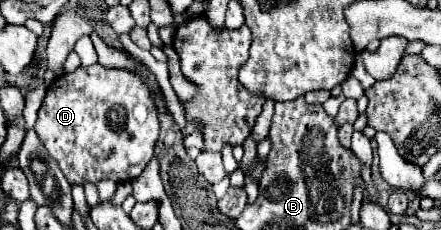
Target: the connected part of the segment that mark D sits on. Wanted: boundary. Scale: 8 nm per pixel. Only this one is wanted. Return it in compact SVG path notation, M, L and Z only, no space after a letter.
M95 63L53 81L39 109L35 131L69 183L83 185L101 179L125 183L137 179L153 157L159 125L155 99L137 73Z

